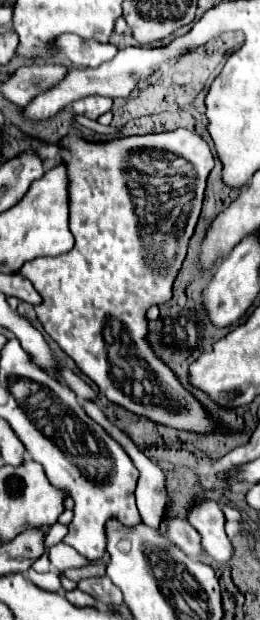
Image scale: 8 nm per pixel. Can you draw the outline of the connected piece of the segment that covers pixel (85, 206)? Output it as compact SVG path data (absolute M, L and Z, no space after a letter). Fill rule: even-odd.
M179 128L165 134L127 136L127 138L103 140L103 142L93 142L75 134L67 134L59 140L59 148L61 148L59 158L67 166L67 172L69 172L69 227L75 238L75 248L57 258L37 258L33 262L27 262L19 270L19 274L27 276L43 296L43 304L35 306L39 322L43 324L45 332L59 344L59 348L67 356L71 356L75 364L99 386L99 390L107 396L107 400L127 408L133 414L151 418L159 424L165 424L177 430L189 430L189 432L199 432L199 434L213 432L217 424L209 420L209 416L199 406L199 402L183 390L175 374L161 360L157 360L157 356L153 356L153 350L145 342L145 336L147 336L145 310L153 304L163 304L171 300L171 286L185 259L189 236L192 237L193 234L191 232L179 234L179 250L176 252L173 264L169 264L165 272L161 272L157 264L149 264L147 252L143 248L139 216L135 214L135 204L127 186L129 156L147 148L153 148L153 150L161 148L163 152L173 154L177 158L175 162L185 160L187 170L183 170L181 176L187 172L191 186L195 186L197 190L205 190L205 180L215 166L215 158L207 142L195 132L187 128Z

